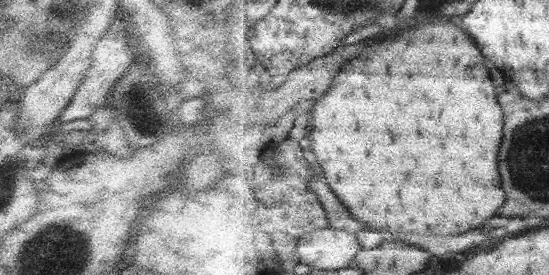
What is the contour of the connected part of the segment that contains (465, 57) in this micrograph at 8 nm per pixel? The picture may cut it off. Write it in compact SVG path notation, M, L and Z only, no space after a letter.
M454 22L420 24L418 28L406 30L392 40L386 40L382 44L368 48L364 56L354 60L354 72L348 72L348 70L350 66L334 78L334 84L330 86L330 90L318 99L314 106L311 148L318 156L318 162L324 170L328 184L332 186L332 191L336 192L339 199L346 204L345 207L351 214L354 214L360 222L366 222L376 232L392 232L392 238L388 238L392 242L410 242L408 238L414 234L422 234L422 236L464 234L472 228L482 228L488 220L492 220L494 216L500 216L500 209L508 200L508 193L502 186L502 174L500 174L500 148L504 142L505 112L502 104L498 102L496 82L492 80L492 74L486 68L486 60L482 52L460 26L456 26Z

